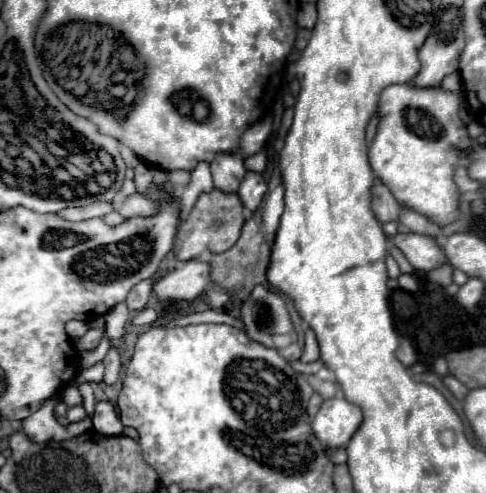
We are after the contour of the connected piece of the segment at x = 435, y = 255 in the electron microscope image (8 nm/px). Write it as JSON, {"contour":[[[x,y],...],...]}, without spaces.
{"contour":[[[400,233],[394,237],[394,243],[400,247],[400,251],[406,255],[406,259],[416,271],[428,273],[448,263],[442,247],[428,235],[416,235],[416,233],[402,235]]]}

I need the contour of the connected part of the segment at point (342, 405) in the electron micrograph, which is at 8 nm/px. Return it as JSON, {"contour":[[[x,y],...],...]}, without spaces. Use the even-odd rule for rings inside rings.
{"contour":[[[342,397],[326,399],[312,419],[314,435],[326,449],[346,447],[362,423],[362,411]]]}

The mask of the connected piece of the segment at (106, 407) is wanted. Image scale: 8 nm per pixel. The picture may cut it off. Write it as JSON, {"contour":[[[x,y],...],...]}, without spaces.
{"contour":[[[108,401],[96,403],[92,421],[94,421],[94,429],[96,429],[98,433],[102,433],[102,435],[114,435],[114,437],[122,435],[124,425],[120,423],[120,417],[116,415],[112,403],[108,403]]]}

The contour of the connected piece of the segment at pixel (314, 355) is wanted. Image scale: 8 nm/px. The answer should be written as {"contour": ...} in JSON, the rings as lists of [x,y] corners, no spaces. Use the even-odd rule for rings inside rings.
{"contour":[[[308,329],[306,331],[306,347],[304,347],[304,353],[300,357],[302,363],[310,363],[310,361],[316,361],[318,359],[318,343],[316,343],[316,337],[314,337],[314,331]]]}

